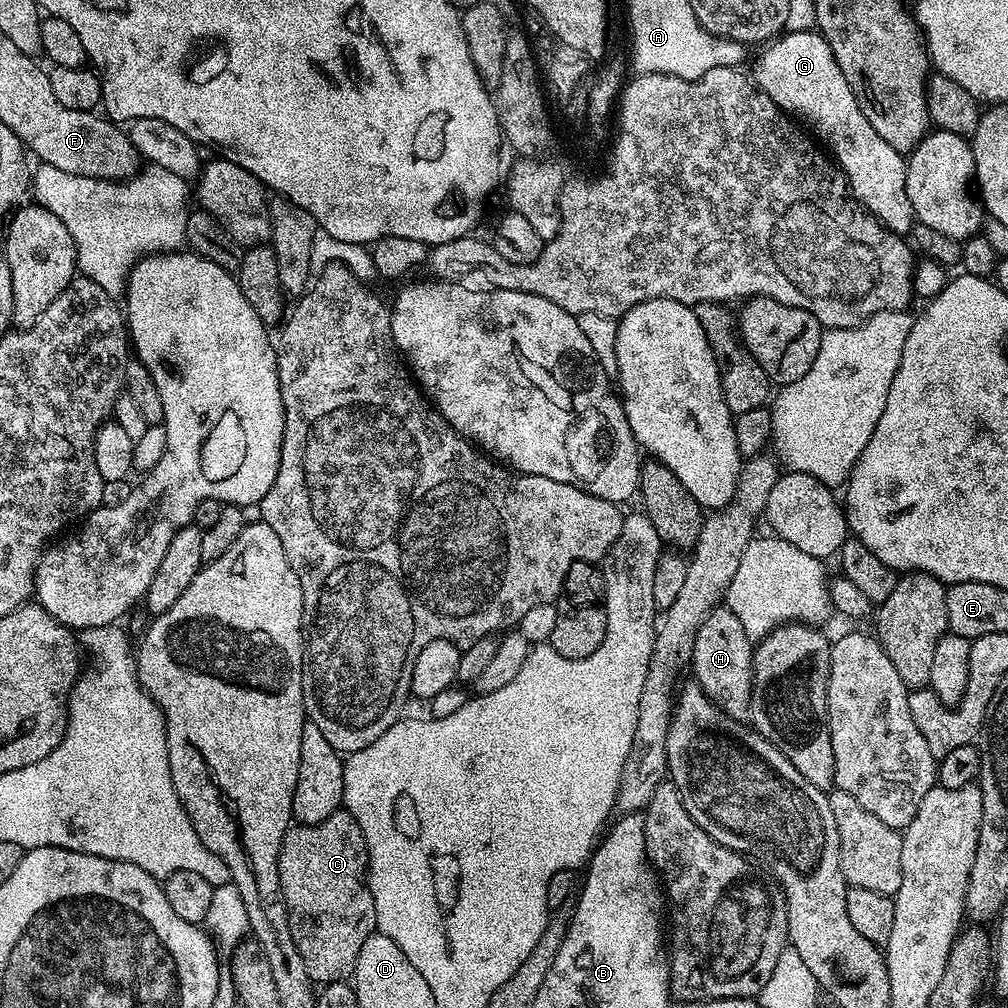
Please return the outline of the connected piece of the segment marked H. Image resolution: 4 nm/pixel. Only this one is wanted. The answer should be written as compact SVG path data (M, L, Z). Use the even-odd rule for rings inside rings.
M718 606L698 626L698 634L694 638L694 650L692 651L692 663L690 672L693 672L695 683L699 684L712 703L717 704L730 718L747 721L752 710L752 653L754 651L754 641L742 630L742 622L727 606Z

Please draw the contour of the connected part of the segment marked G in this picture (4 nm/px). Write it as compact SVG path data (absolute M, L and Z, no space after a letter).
M816 30L785 31L764 50L756 60L756 87L801 125L809 124L804 126L821 141L825 140L823 143L848 179L851 199L859 207L891 232L911 233L914 217L910 198L906 198L905 157L866 122L866 114L862 114L862 106L858 106L858 98L854 98L854 90L850 90L850 82L846 82L842 70L838 70L838 62L834 62L834 54L824 37Z

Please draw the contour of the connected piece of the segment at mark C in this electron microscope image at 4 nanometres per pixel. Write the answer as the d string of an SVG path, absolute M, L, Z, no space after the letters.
M341 810L317 824L296 824L284 836L276 865L280 894L288 904L288 921L294 942L298 946L298 954L302 954L302 962L306 962L306 970L313 985L347 981L353 975L363 942L368 935L377 931L374 898L366 879L368 847L362 838L358 822L354 822L349 812Z

